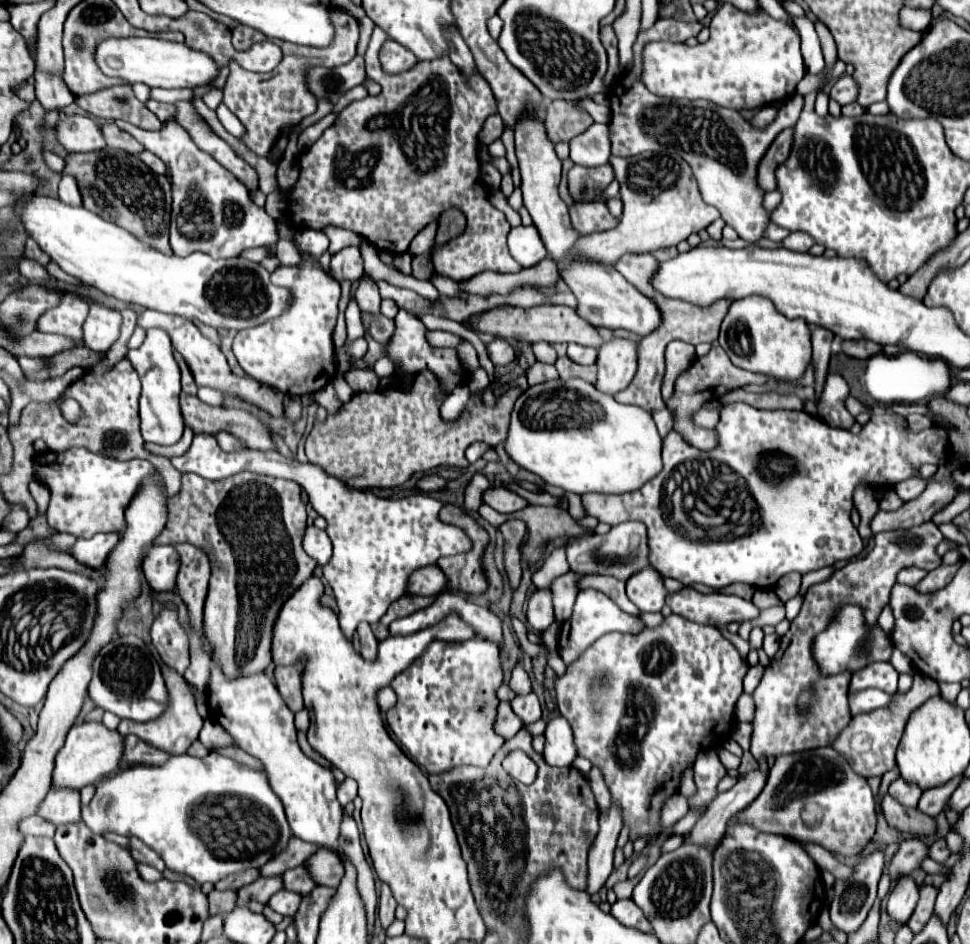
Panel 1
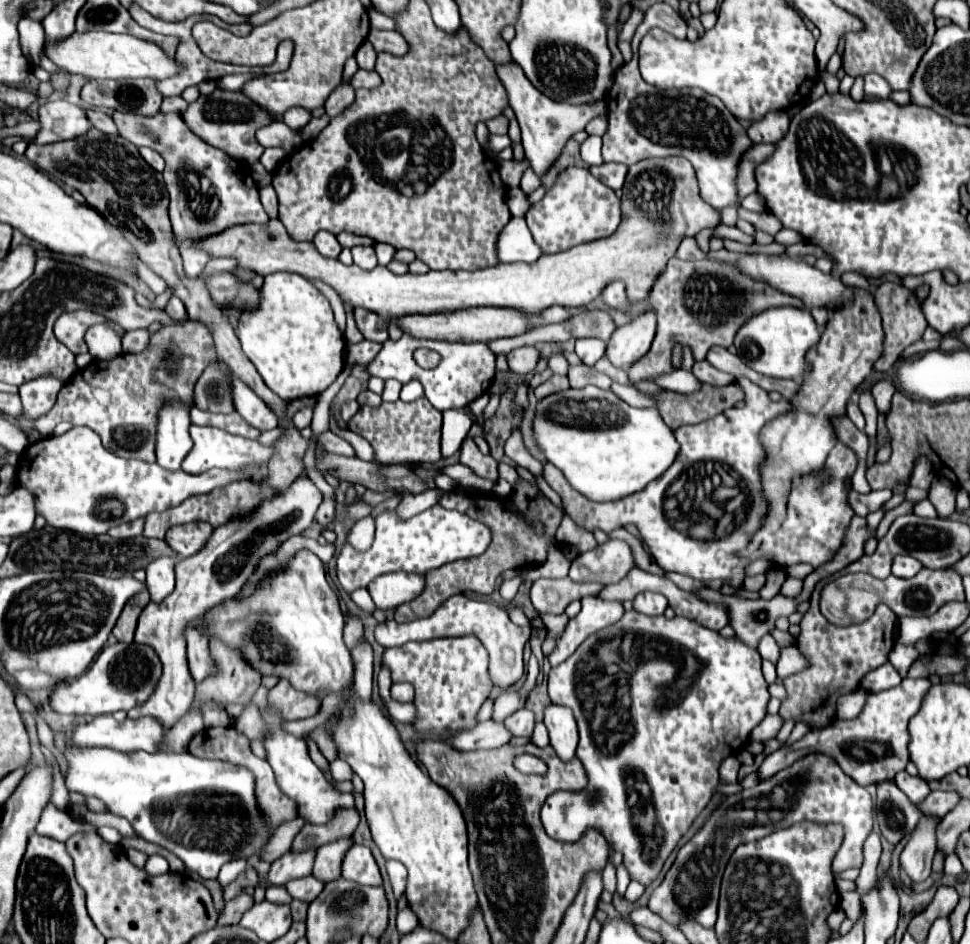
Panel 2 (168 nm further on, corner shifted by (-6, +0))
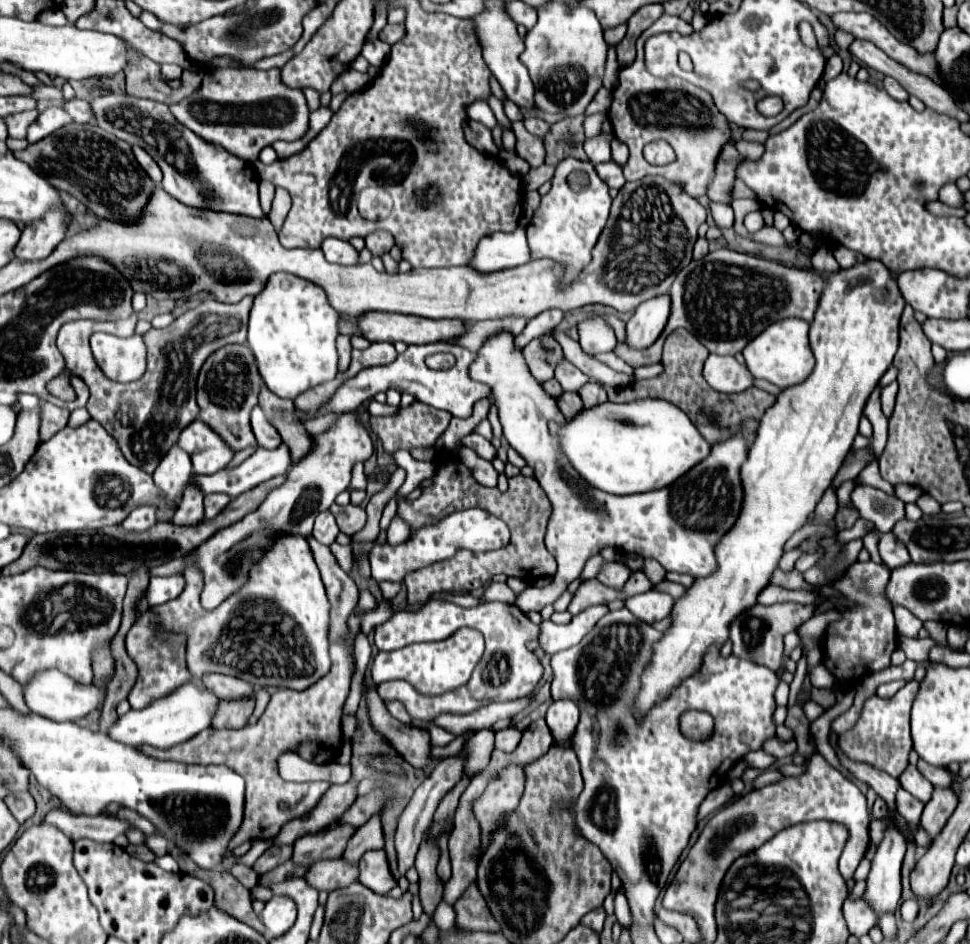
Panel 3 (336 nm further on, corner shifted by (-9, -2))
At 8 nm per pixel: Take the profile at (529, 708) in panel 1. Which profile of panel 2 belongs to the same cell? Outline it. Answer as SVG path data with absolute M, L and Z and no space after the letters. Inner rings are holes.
M519 709L517 713L509 715L509 719L505 719L505 727L513 737L529 737L533 733L533 725L535 719L529 709Z

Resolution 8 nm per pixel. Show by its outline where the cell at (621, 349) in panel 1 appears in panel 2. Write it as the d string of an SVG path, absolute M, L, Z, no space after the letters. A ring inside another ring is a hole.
M649 307L645 313L637 315L629 323L615 329L607 343L607 357L619 369L629 369L631 363L641 359L655 337L657 315Z

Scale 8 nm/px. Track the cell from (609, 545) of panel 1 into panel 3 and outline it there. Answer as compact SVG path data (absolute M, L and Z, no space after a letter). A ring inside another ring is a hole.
M606 561L600 573L596 575L596 579L608 587L622 587L628 581L628 577L630 577L630 569L616 561Z

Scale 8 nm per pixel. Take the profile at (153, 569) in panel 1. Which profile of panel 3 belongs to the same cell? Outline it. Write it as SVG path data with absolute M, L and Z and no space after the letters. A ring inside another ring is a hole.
M152 577L150 587L146 591L146 599L150 607L158 607L170 599L176 599L184 589L184 577Z

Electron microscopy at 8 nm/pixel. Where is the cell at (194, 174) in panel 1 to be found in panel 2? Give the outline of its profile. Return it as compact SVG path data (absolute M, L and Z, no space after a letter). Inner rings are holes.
M113 111L111 117L123 139L131 141L133 145L151 147L167 161L163 177L169 191L169 219L173 233L177 233L177 241L181 245L183 269L187 277L199 277L199 273L211 259L205 251L195 249L191 241L219 233L231 225L269 221L249 169L245 169L243 163L229 157L225 151L215 149L201 137L197 137L177 113L157 113L153 117L145 117L137 113Z

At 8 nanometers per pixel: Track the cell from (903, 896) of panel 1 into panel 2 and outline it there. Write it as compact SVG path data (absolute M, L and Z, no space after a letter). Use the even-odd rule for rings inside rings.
M923 815L901 853L901 867L913 881L925 881L931 875L931 861L937 851L935 829L939 823L941 817Z

